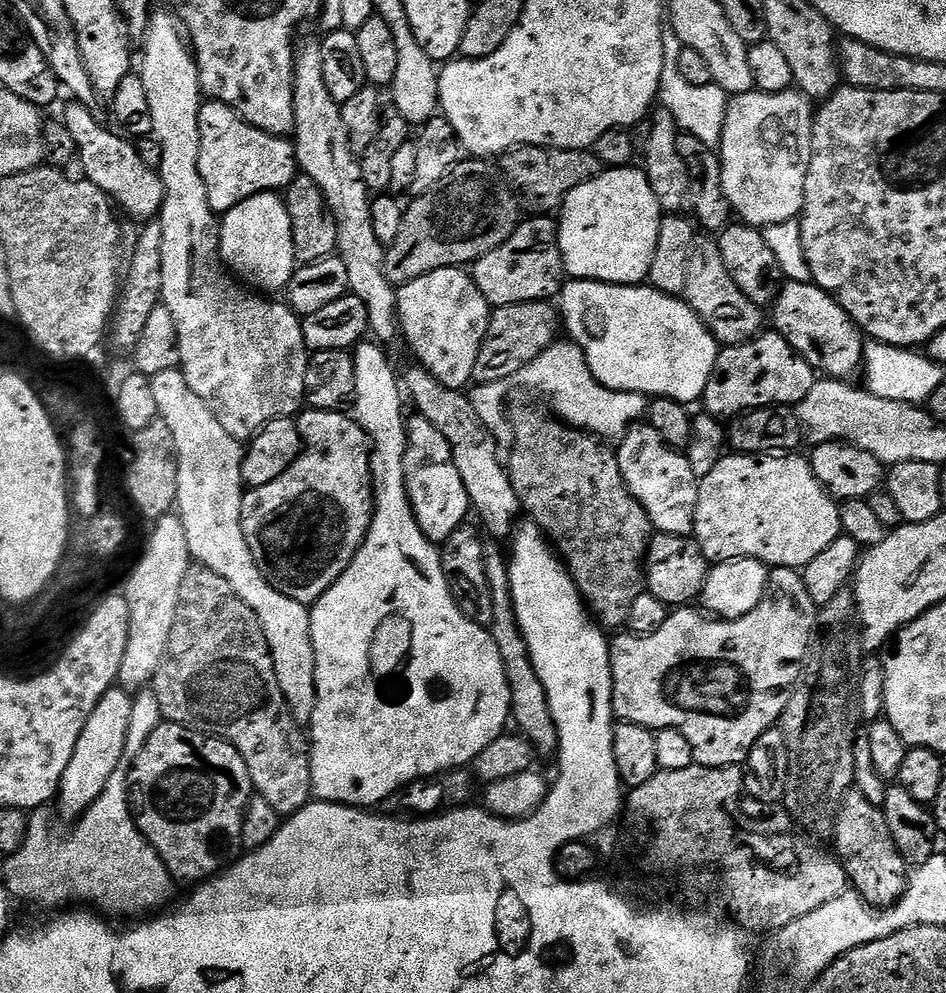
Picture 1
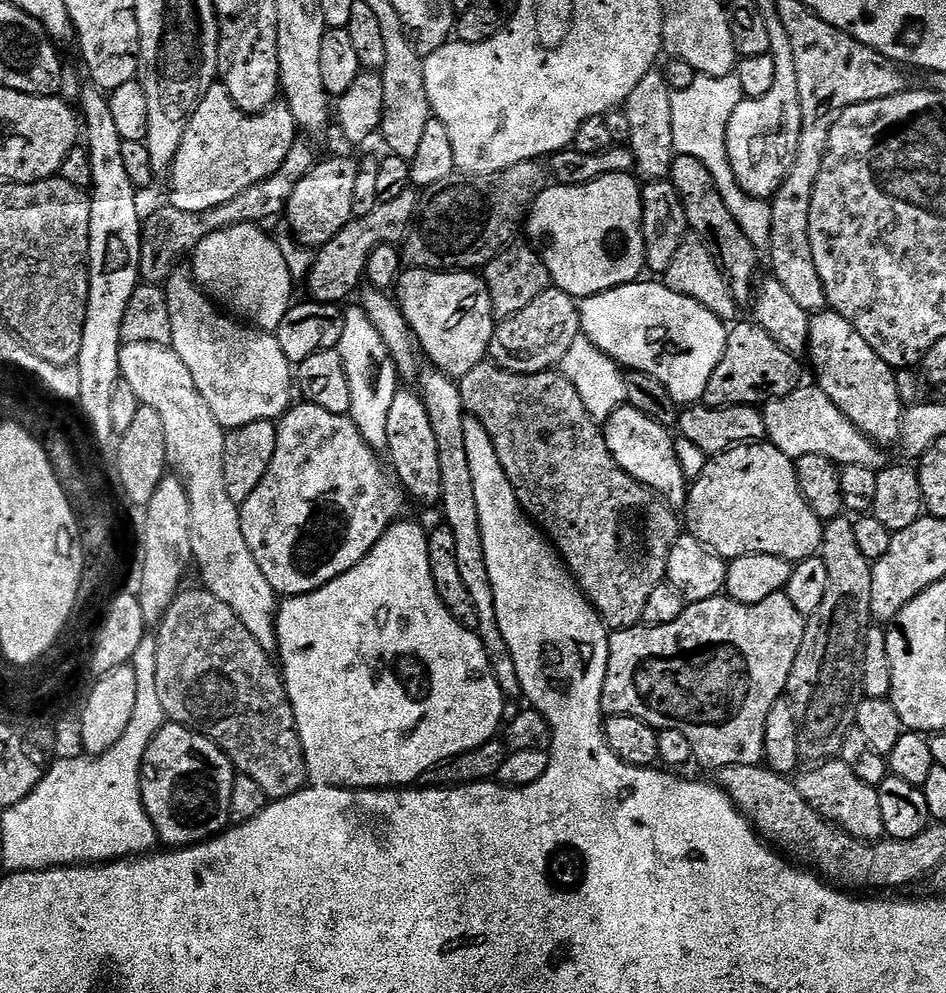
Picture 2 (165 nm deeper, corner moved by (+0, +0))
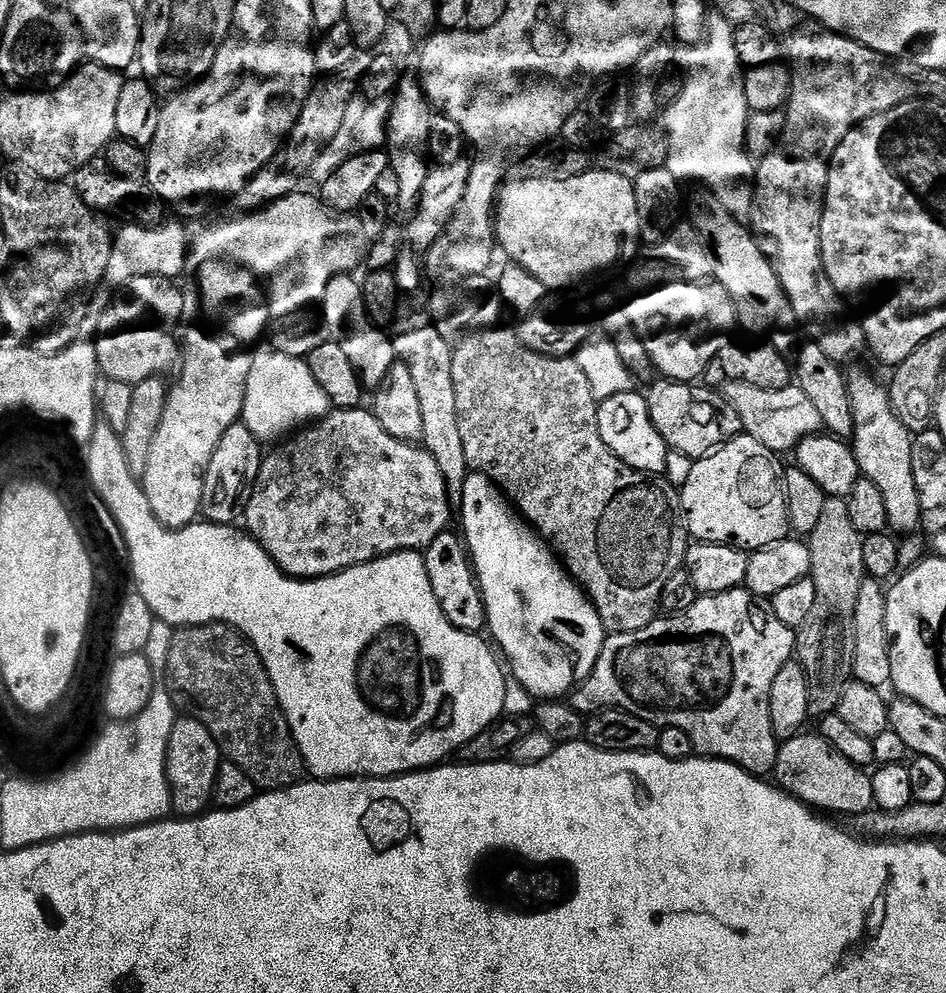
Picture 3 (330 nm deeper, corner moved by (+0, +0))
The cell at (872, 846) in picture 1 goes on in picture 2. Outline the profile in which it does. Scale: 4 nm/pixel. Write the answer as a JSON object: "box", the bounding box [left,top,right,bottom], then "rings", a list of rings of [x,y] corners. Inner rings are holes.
{"box":[794,758,885,842],"rings":[[[838,758],[817,763],[813,772],[801,771],[795,777],[794,783],[798,794],[806,798],[806,802],[818,815],[829,824],[835,824],[846,834],[859,840],[875,842],[885,839],[882,826],[882,806],[878,802],[876,788],[862,782],[846,762]]]}

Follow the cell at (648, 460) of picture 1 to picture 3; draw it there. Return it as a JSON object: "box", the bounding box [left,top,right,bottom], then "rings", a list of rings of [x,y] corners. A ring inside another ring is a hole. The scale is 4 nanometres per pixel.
{"box":[596,392,670,477],"rings":[[[623,392],[609,400],[599,401],[596,410],[598,430],[602,434],[602,442],[606,442],[610,451],[619,460],[626,462],[626,466],[630,466],[636,472],[663,477],[670,449],[650,418],[647,399],[643,395],[639,396],[638,392]]]}

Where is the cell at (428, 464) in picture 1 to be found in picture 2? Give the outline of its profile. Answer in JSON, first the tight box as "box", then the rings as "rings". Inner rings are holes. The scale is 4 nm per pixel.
{"box":[386,390,442,505],"rings":[[[397,390],[386,421],[386,456],[392,459],[391,471],[401,488],[420,504],[439,505],[442,494],[442,469],[438,466],[438,442],[430,430],[423,398],[417,391]],[[396,471],[396,472],[395,472]]]}

